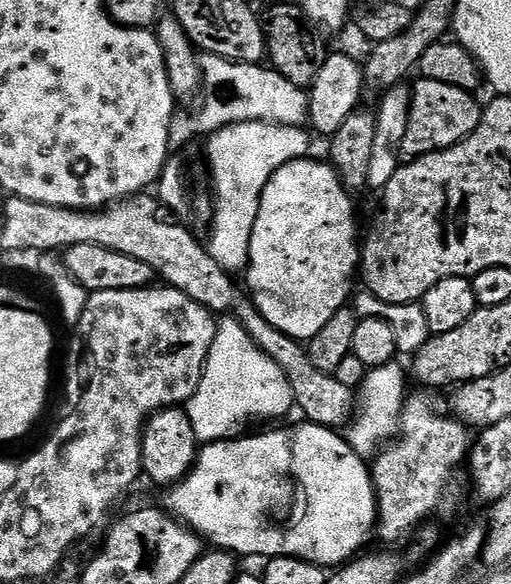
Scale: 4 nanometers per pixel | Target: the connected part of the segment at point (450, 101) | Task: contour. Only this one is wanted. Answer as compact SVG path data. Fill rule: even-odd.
M429 78L418 82L411 89L411 115L407 119L407 135L403 135L401 144L401 160L405 163L426 157L429 153L442 153L467 139L475 127L479 127L483 112L482 102L477 102L472 92Z

